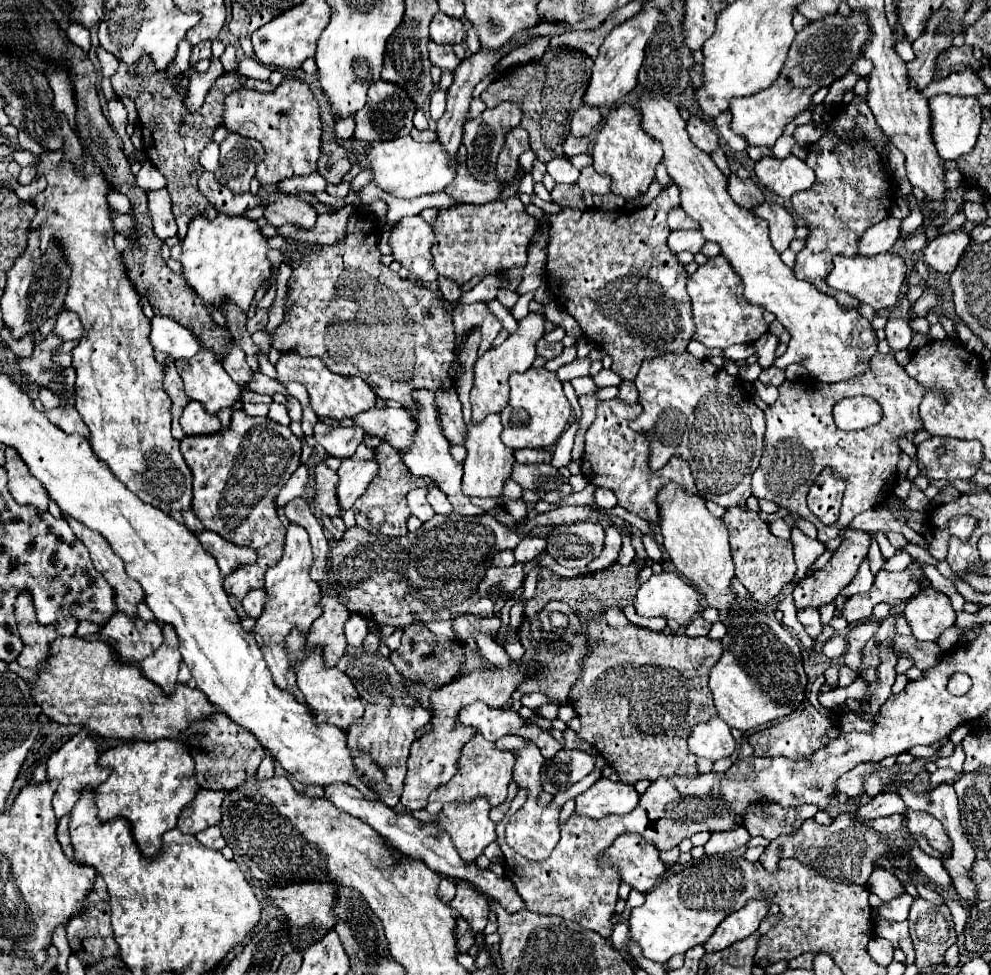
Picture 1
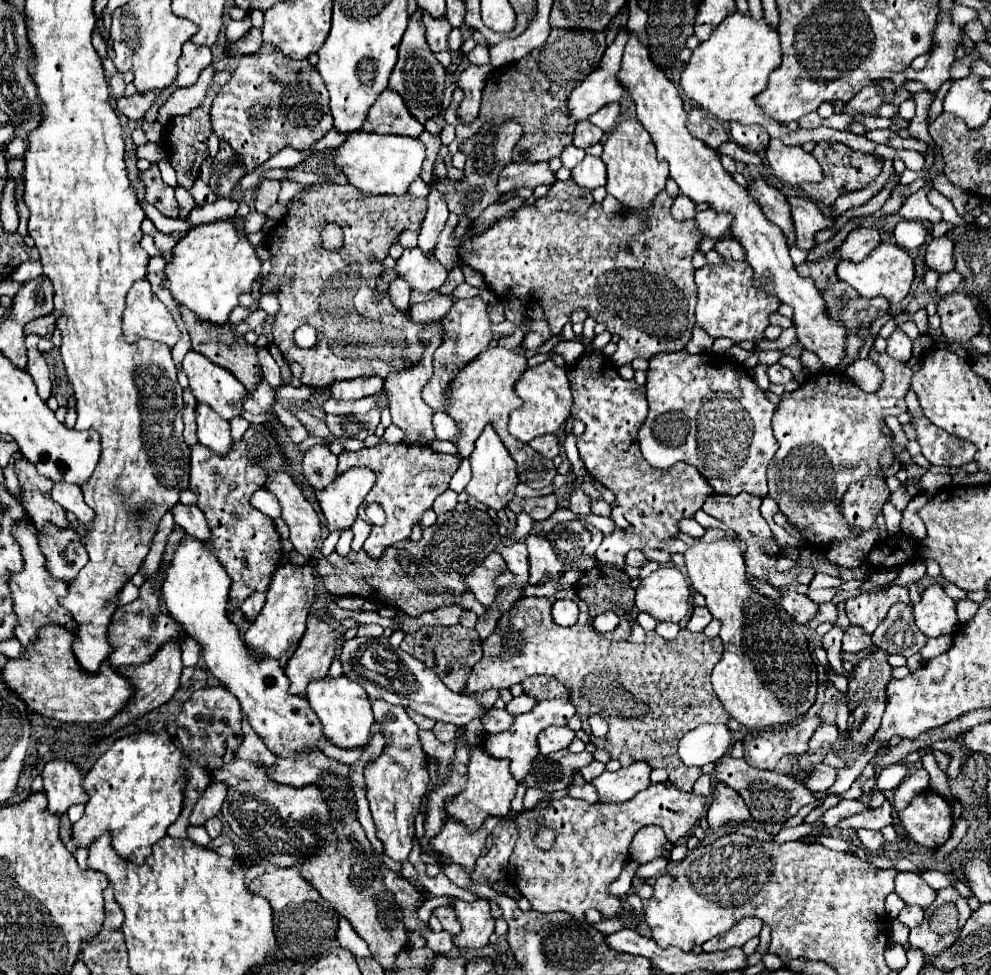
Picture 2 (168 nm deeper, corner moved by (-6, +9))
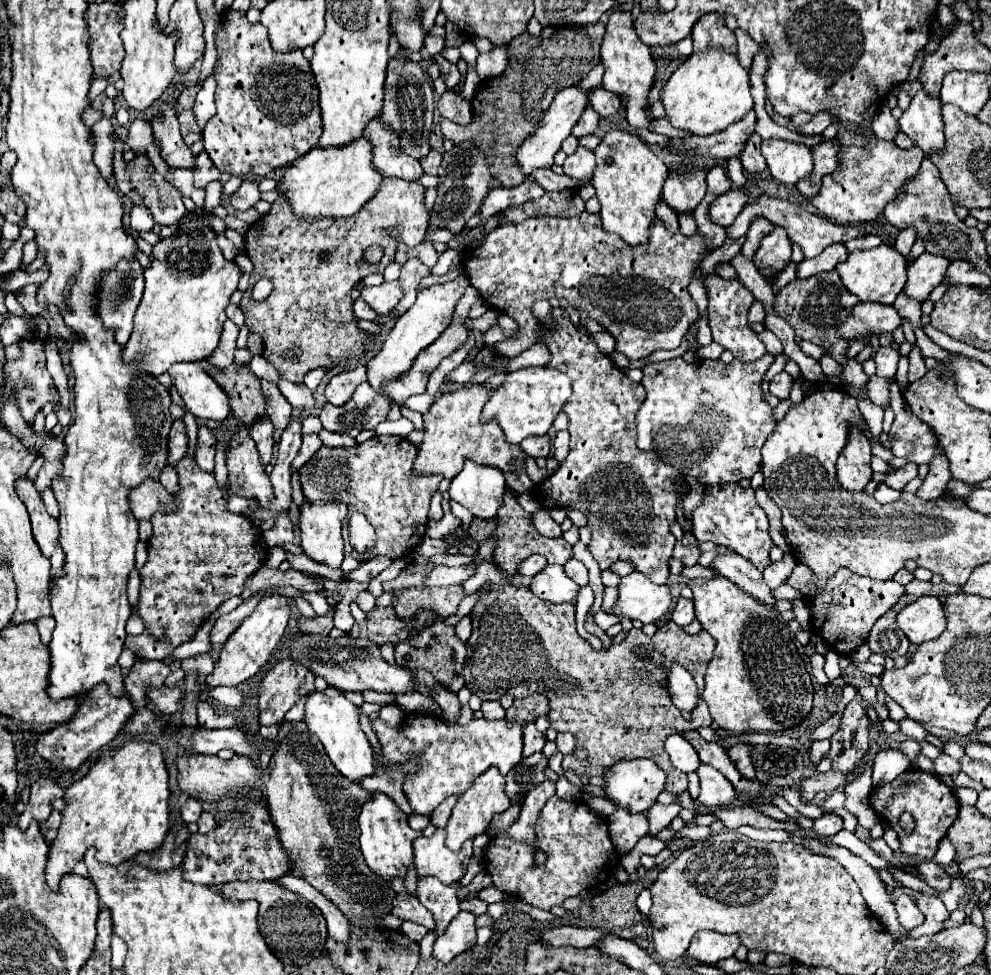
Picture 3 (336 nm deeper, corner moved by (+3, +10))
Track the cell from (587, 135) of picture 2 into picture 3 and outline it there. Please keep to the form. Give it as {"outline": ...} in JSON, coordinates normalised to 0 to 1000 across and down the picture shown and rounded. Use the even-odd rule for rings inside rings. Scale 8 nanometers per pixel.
{"outline":[[[593,106],[591,112],[589,112],[589,118],[583,122],[581,130],[577,130],[577,138],[581,138],[581,141],[589,141],[589,138],[599,136],[601,130],[603,130],[603,122],[605,122],[605,120],[603,120],[601,114],[597,112],[597,108]]]}

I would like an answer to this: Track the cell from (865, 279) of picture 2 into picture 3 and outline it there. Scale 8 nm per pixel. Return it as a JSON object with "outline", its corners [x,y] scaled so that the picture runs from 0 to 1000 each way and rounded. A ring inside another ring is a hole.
{"outline":[[[888,251],[882,255],[858,259],[856,266],[844,274],[844,278],[848,280],[852,294],[858,301],[862,301],[868,309],[890,309],[892,313],[900,313],[906,301],[912,296],[914,270],[914,264],[908,262],[902,253]]]}

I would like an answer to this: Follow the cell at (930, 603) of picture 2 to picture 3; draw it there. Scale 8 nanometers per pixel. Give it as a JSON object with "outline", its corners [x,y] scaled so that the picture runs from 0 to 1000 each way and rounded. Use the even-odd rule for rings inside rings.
{"outline":[[[932,610],[904,629],[904,641],[922,662],[947,655],[955,643],[951,618],[940,610]]]}

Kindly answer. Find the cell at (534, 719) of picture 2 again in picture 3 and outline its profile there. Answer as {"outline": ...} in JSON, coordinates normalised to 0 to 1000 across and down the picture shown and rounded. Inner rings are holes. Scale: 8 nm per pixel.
{"outline":[[[412,731],[404,746],[394,746],[381,735],[375,739],[375,748],[381,754],[392,785],[404,787],[422,774],[420,791],[412,793],[406,803],[408,815],[422,836],[434,836],[450,817],[466,815],[492,787],[503,787],[511,795],[527,778],[527,744],[515,744],[511,737],[478,737],[472,744],[452,744],[440,733]]]}

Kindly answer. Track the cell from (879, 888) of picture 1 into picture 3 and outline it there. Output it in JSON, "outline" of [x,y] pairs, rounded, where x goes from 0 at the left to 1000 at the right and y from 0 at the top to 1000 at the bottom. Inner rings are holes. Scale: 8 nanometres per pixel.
{"outline":[[[922,916],[920,918],[924,922],[924,928],[928,930],[928,934],[932,936],[933,944],[930,949],[916,956],[914,962],[927,962],[930,959],[945,959],[947,955],[953,953],[953,943],[957,943],[957,934],[953,930],[953,926],[945,920],[932,918],[932,916]]]}

